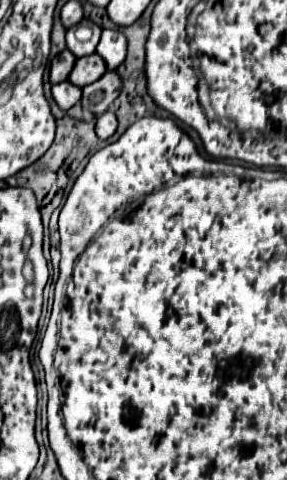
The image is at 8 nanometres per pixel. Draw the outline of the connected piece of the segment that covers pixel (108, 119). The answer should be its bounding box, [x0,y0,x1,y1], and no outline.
[95,111,117,139]

